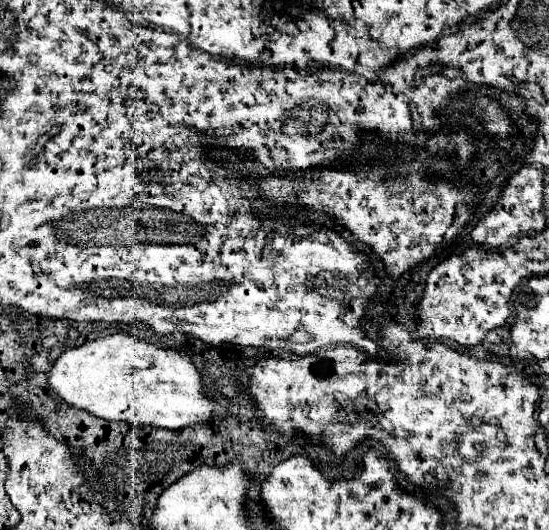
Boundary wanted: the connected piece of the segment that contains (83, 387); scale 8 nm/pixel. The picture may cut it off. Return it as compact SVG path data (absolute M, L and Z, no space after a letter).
M113 333L61 353L49 371L49 385L69 405L107 421L183 429L211 421L217 401L205 393L203 377L183 351L163 349L129 333Z

